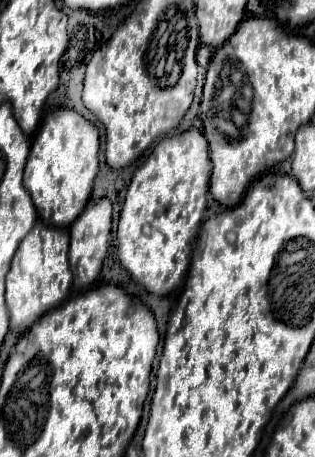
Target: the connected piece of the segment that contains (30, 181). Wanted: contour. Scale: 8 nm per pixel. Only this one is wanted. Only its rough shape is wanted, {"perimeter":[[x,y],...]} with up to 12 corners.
{"perimeter":[[74,109],[40,125],[24,187],[70,227],[98,173],[98,129]]}

